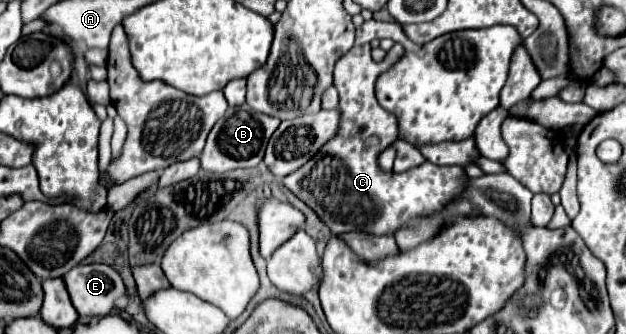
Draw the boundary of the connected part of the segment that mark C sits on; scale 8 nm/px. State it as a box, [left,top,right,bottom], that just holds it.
[283,43,469,235]

